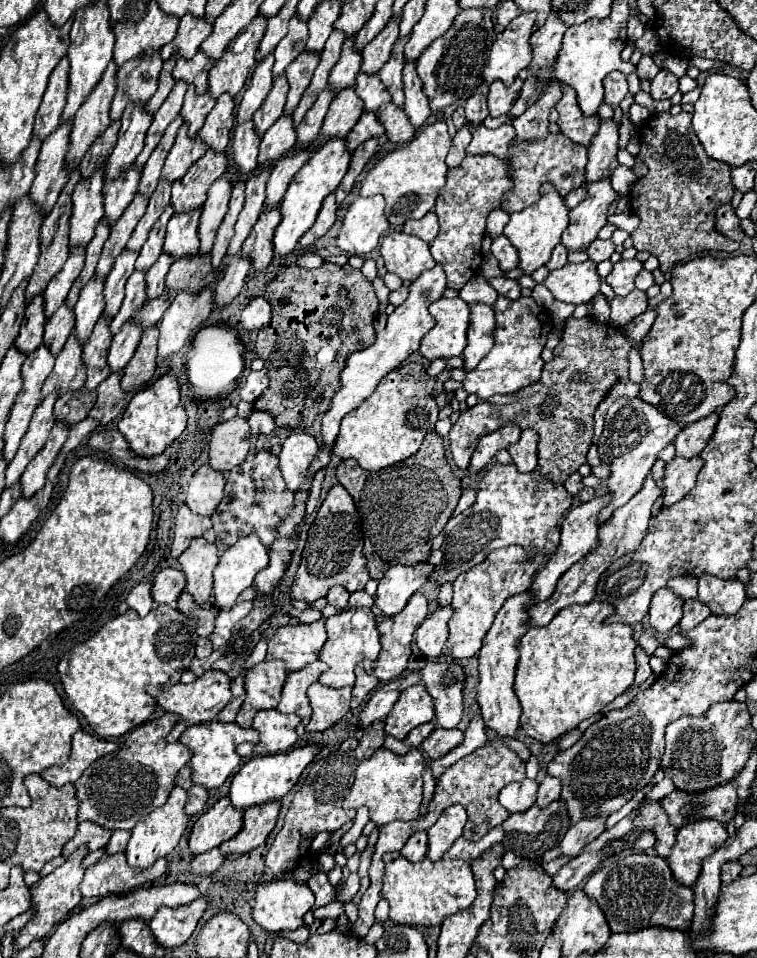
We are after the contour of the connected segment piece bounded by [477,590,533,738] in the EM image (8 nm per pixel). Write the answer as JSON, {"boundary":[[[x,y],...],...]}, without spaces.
{"boundary":[[[525,590],[521,594],[513,594],[505,600],[501,610],[495,616],[495,622],[491,624],[489,632],[485,634],[483,648],[479,652],[479,686],[477,686],[477,702],[481,708],[481,716],[485,720],[485,726],[493,728],[501,736],[513,736],[519,728],[519,716],[521,716],[521,706],[519,700],[513,692],[513,680],[515,680],[515,664],[519,658],[517,652],[517,640],[527,632],[529,624],[529,604],[533,600],[531,590]]]}

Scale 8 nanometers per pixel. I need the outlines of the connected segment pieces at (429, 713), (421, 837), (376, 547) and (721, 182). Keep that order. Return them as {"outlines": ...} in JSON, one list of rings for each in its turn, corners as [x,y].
{"outlines":[[[[419,682],[401,692],[397,704],[385,720],[385,732],[397,740],[405,738],[413,728],[435,718],[435,700]]],[[[425,832],[413,834],[401,848],[401,856],[405,856],[407,860],[413,860],[413,862],[421,860],[425,856],[425,852],[427,852],[427,834]]],[[[429,432],[419,452],[395,468],[389,468],[387,478],[361,478],[363,470],[357,460],[349,458],[337,466],[337,480],[355,500],[355,506],[363,520],[367,570],[371,578],[381,580],[385,570],[395,564],[415,566],[427,562],[431,552],[431,540],[441,534],[447,520],[451,518],[459,498],[459,478],[453,476],[447,460],[443,440]]],[[[665,112],[645,120],[639,156],[649,172],[631,188],[631,208],[641,218],[639,228],[631,234],[637,250],[657,256],[661,272],[669,272],[675,264],[707,252],[735,252],[739,248],[739,242],[715,228],[715,210],[733,198],[731,166],[705,154],[691,128],[689,112],[679,112],[677,116]]]]}

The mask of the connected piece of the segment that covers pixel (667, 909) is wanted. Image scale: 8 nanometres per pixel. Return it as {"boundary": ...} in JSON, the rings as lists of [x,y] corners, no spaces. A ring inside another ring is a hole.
{"boundary":[[[617,854],[589,876],[583,892],[599,904],[611,932],[635,932],[645,926],[687,930],[693,920],[693,890],[675,882],[673,912],[673,874],[665,858],[657,854]]]}

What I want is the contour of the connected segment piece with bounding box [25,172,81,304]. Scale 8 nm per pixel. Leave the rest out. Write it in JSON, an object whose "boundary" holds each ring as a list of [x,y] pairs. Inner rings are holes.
{"boundary":[[[73,172],[69,182],[63,186],[61,194],[59,194],[59,200],[57,204],[53,206],[53,212],[49,216],[45,216],[43,220],[43,226],[41,226],[41,256],[39,256],[39,264],[37,268],[33,270],[33,276],[29,278],[29,284],[27,284],[27,290],[25,290],[25,302],[29,304],[37,294],[45,292],[47,284],[51,282],[51,278],[61,270],[61,266],[67,262],[69,258],[69,216],[71,216],[71,194],[73,194],[73,188],[75,184],[81,180],[79,172]]]}

